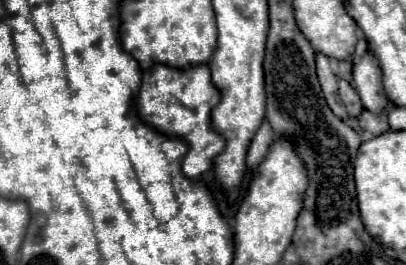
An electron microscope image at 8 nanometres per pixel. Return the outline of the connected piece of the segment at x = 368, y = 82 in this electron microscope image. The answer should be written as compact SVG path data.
M366 51L366 55L360 59L360 63L354 63L354 85L360 93L360 99L366 109L380 113L388 99L382 87L382 71L380 63L376 63L376 55L372 51Z

